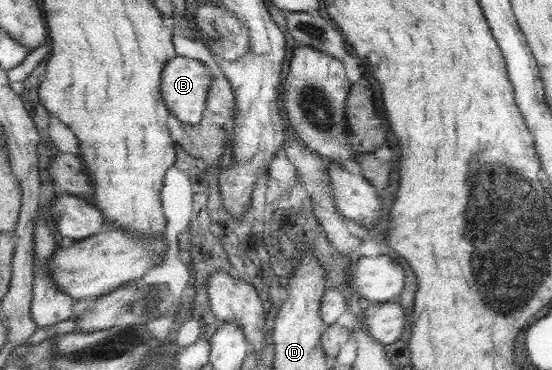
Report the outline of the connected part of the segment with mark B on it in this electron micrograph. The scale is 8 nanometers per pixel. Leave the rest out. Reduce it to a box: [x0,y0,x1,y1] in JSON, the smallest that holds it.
[160,56,213,125]

